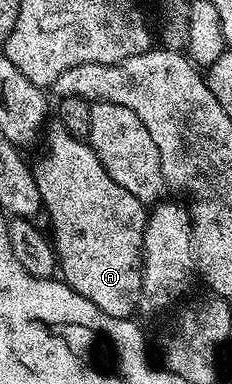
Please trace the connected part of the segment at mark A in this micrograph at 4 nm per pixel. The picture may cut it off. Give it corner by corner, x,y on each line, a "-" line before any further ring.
58,122
46,129
45,140
46,136
47,149
39,161
34,161
33,171
41,190
45,216
51,219
49,232
53,237
61,279
77,290
81,298
89,298
97,310
105,310
105,314
122,320
134,317
135,308
137,312
143,299
143,239
148,209
137,198
133,198
125,186
117,186
117,182
109,178
105,166
101,166
101,158
97,158
86,139
75,137

